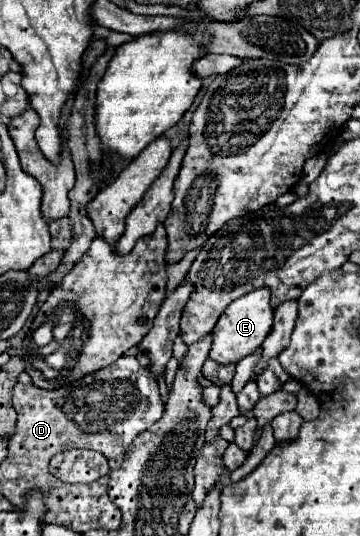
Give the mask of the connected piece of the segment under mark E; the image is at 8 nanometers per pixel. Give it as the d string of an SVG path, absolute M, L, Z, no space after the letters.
M263 286L263 288L257 288L237 300L233 300L225 308L225 312L219 316L219 322L213 328L213 346L211 346L209 358L217 360L219 364L227 364L227 362L237 364L243 356L247 356L255 348L259 348L273 326L273 308L269 304L269 298L271 298L271 292L269 292L269 288Z

